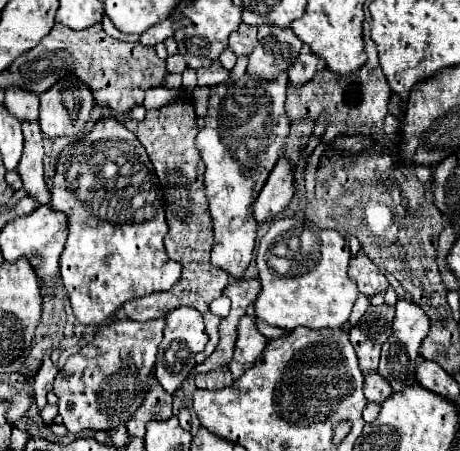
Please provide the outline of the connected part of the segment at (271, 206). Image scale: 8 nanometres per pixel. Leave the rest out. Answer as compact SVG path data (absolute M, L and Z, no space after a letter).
M279 160L275 164L275 168L271 170L259 196L251 204L251 210L253 210L257 224L263 224L271 218L275 218L277 214L281 214L287 208L287 204L291 202L293 192L295 190L293 190L291 166L285 160Z

